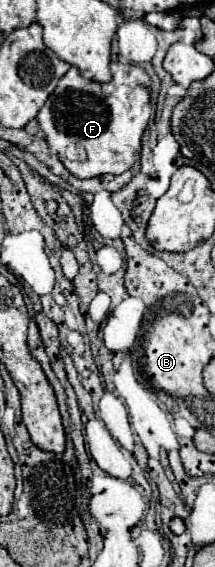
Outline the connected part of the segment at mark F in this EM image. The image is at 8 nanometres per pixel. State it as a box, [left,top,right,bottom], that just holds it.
[36,63,152,179]

